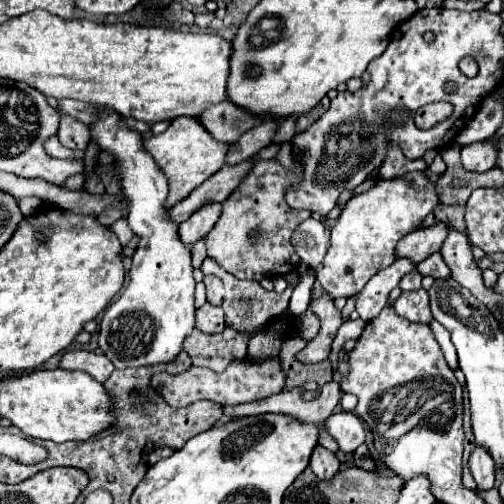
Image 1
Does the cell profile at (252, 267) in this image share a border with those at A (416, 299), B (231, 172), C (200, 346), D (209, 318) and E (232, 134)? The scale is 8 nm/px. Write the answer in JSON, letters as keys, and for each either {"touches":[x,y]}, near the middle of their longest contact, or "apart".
{"A":"apart","B":{"touches":[238,184]},"C":"apart","D":"apart","E":"apart"}

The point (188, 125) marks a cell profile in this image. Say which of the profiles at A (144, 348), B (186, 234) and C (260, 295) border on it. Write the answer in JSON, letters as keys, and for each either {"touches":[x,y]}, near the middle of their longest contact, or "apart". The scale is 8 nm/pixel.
{"A":{"touches":[161,171]},"B":"apart","C":"apart"}

